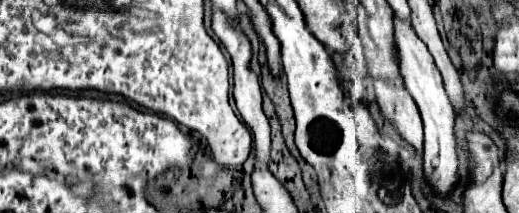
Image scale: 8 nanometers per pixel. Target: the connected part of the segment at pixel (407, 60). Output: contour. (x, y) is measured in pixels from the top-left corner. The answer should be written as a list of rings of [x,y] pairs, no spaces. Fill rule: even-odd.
[[[400,17],[394,19],[394,45],[396,45],[396,63],[400,77],[414,97],[422,121],[424,121],[424,175],[428,185],[440,195],[448,197],[458,183],[458,153],[456,153],[456,139],[454,139],[454,107],[446,95],[442,75],[438,67],[434,65],[434,59],[430,57],[430,51],[420,41],[420,37],[414,33],[412,25],[402,21]]]

